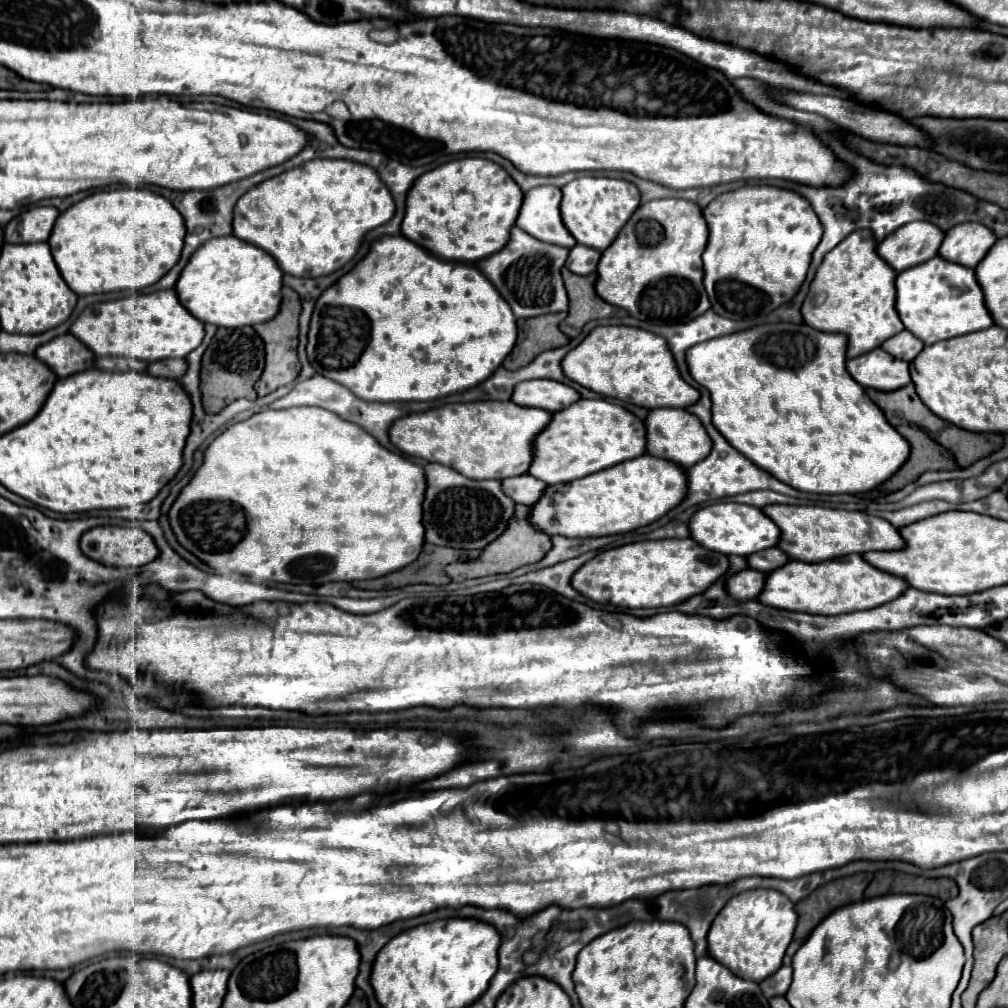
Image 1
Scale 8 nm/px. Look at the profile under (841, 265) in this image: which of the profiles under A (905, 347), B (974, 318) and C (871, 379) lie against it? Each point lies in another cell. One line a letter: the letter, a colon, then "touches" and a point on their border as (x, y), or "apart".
A: touches (891, 336)
B: touches (894, 303)
C: touches (864, 353)

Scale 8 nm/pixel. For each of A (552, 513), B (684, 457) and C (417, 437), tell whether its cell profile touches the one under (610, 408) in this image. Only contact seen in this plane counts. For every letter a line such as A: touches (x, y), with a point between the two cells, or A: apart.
A: touches (596, 471)
B: touches (645, 436)
C: touches (533, 440)

